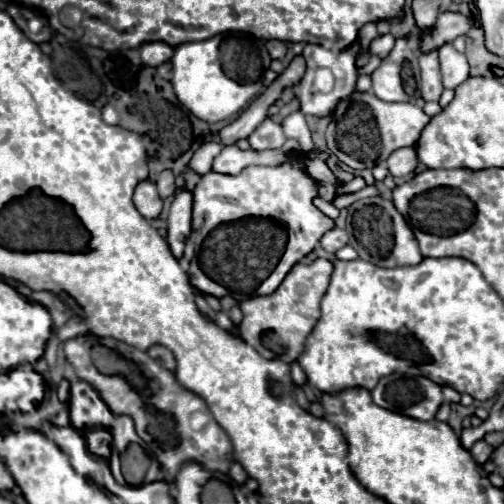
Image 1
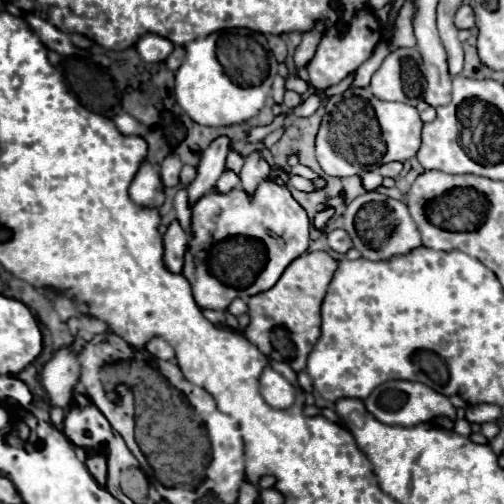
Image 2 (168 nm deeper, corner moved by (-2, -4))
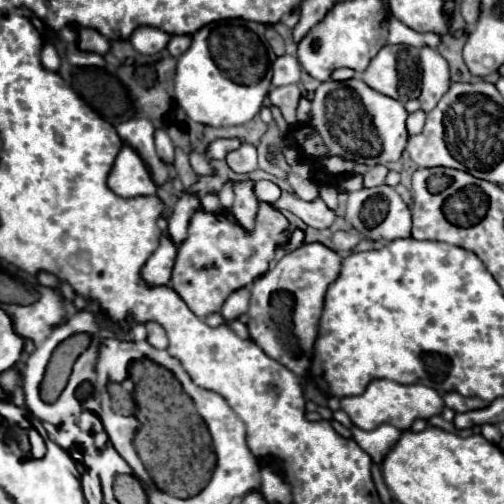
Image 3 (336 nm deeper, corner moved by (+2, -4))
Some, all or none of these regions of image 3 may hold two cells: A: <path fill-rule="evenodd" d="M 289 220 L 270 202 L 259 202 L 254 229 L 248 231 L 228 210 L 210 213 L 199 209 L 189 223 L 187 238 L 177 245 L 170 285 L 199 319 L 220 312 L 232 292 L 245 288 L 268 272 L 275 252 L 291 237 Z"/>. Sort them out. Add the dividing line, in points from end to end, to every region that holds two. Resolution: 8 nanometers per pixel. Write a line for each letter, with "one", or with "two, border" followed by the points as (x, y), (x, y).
A: one

